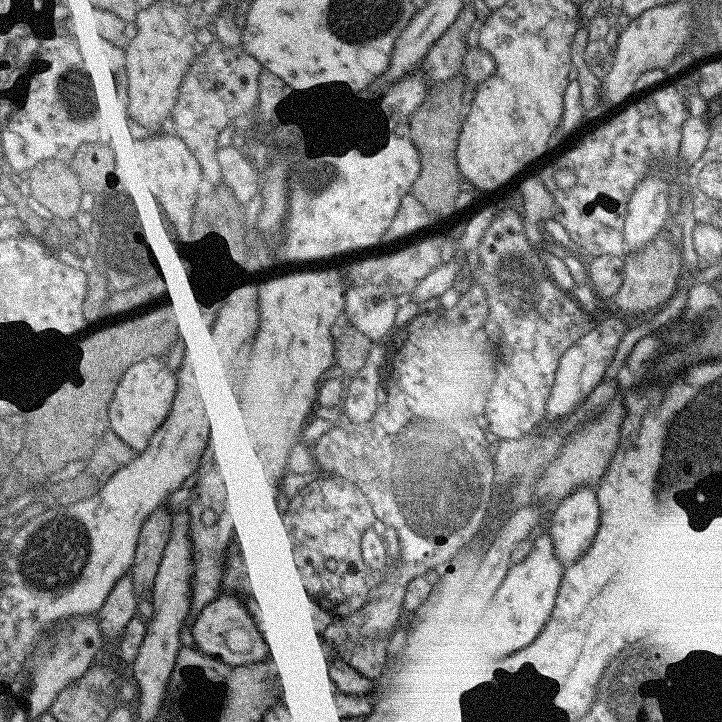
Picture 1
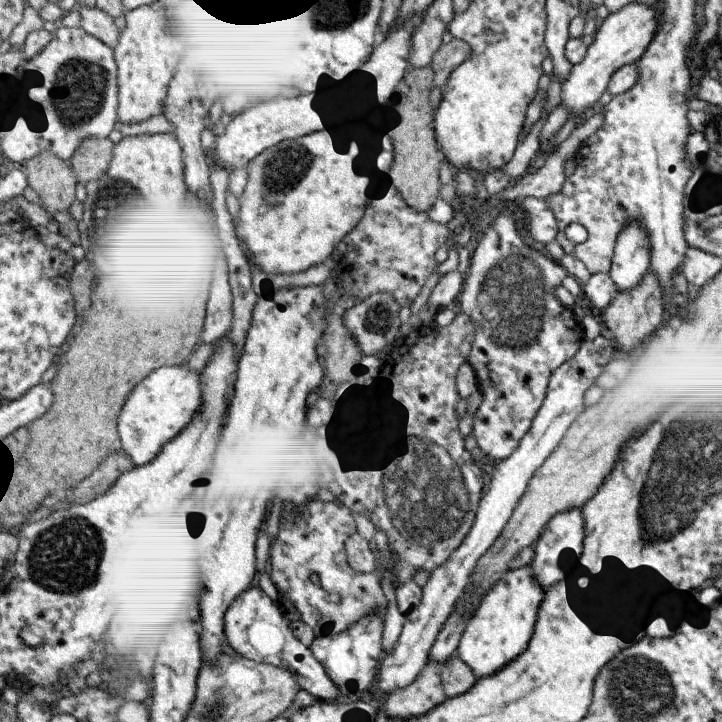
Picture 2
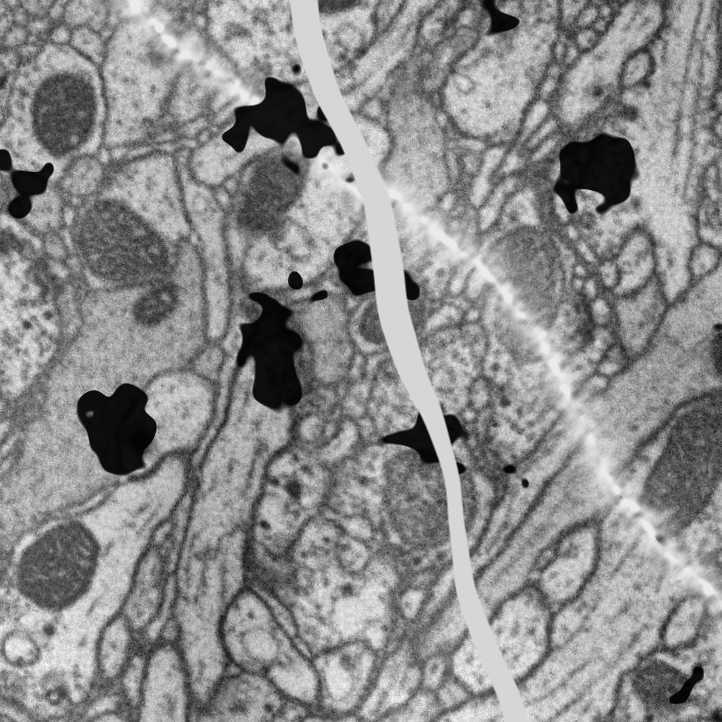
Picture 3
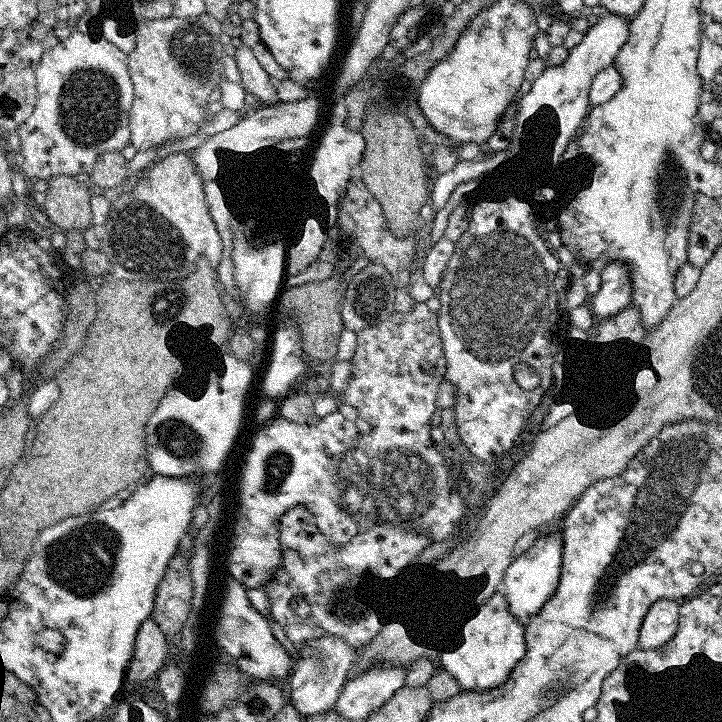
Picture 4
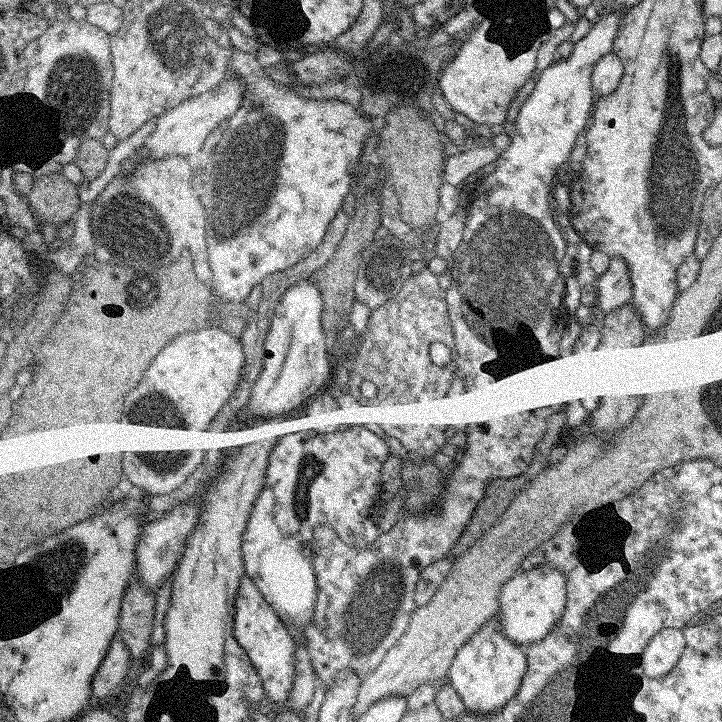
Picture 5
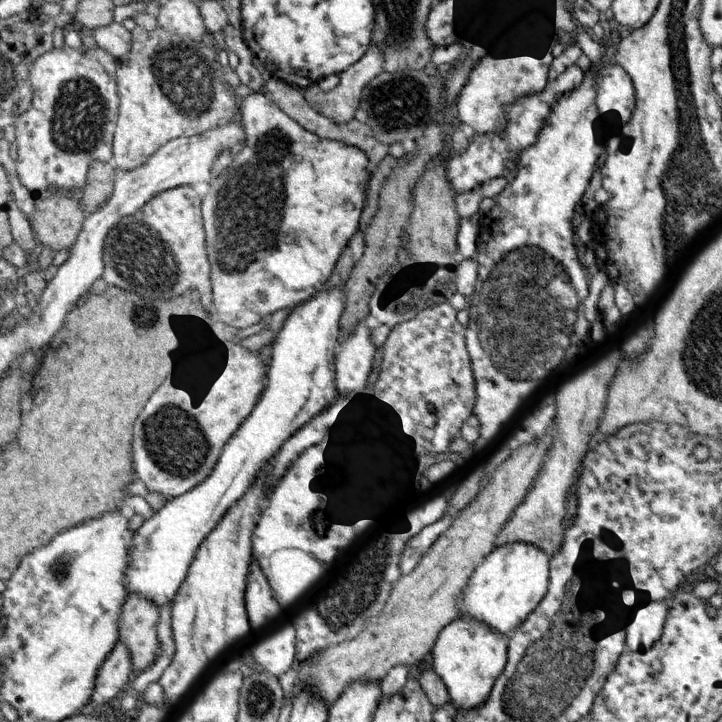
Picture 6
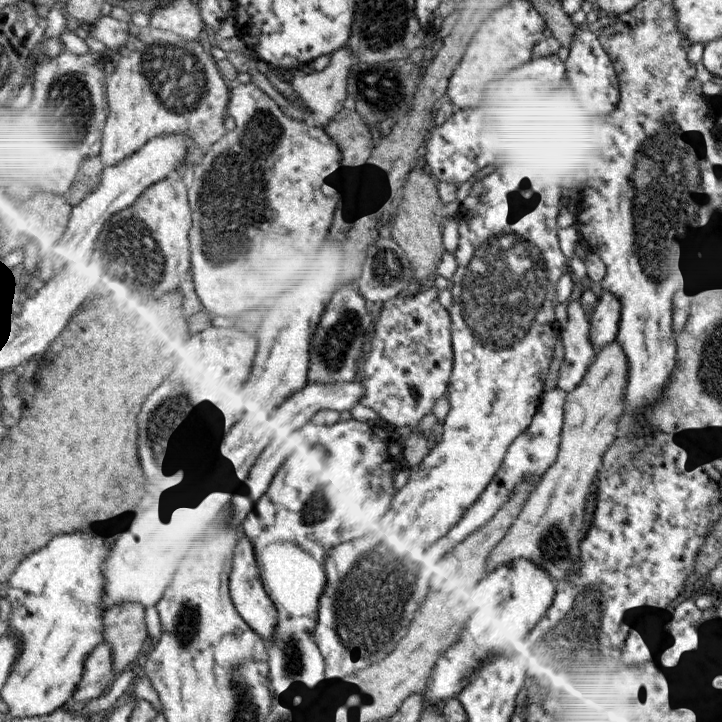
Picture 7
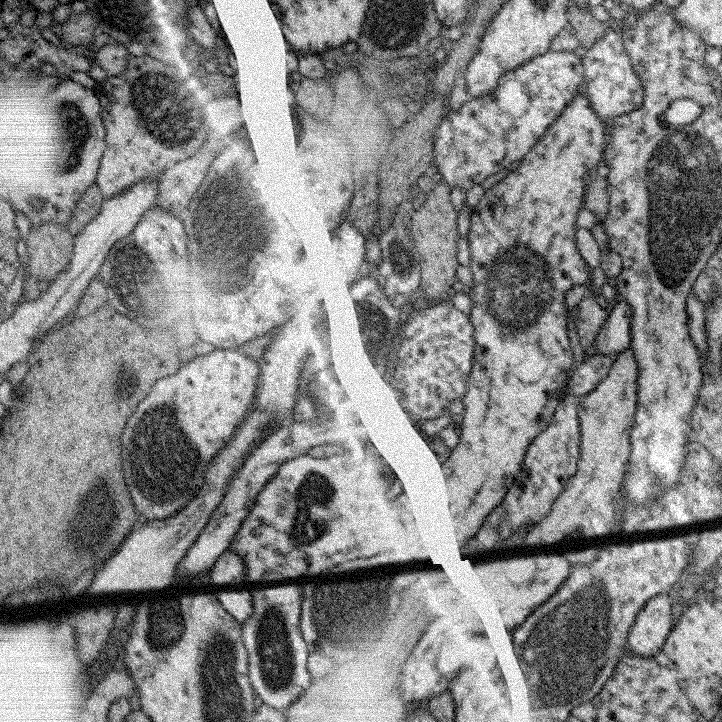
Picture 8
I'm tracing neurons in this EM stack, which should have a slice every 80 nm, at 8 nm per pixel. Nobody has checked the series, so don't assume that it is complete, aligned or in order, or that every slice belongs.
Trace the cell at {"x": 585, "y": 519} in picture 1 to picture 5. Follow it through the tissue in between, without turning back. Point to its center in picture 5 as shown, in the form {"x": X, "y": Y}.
{"x": 530, "y": 603}

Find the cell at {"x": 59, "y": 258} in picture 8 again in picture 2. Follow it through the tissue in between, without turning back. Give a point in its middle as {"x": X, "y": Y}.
{"x": 55, "y": 181}

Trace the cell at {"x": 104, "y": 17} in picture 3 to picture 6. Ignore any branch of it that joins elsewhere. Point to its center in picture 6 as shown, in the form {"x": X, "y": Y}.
{"x": 97, "y": 11}

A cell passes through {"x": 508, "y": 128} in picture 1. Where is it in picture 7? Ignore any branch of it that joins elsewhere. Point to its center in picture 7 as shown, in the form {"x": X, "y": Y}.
{"x": 505, "y": 41}

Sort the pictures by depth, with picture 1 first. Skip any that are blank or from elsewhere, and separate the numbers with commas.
1, 2, 3, 4, 5, 6, 7, 8

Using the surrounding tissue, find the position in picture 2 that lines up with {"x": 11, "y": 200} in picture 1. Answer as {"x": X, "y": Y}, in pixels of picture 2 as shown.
{"x": 10, "y": 188}

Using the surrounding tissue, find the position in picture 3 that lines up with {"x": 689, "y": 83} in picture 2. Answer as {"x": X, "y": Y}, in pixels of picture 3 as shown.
{"x": 710, "y": 67}

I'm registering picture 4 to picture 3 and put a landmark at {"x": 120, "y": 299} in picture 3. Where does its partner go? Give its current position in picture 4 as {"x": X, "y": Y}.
{"x": 140, "y": 290}

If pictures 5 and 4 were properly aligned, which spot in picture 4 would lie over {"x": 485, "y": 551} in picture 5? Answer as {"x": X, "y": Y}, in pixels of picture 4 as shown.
{"x": 475, "y": 540}

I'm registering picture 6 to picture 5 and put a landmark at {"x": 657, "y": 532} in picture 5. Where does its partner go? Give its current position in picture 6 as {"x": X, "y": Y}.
{"x": 639, "y": 493}

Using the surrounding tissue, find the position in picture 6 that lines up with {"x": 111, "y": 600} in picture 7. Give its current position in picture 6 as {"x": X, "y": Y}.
{"x": 115, "y": 606}

